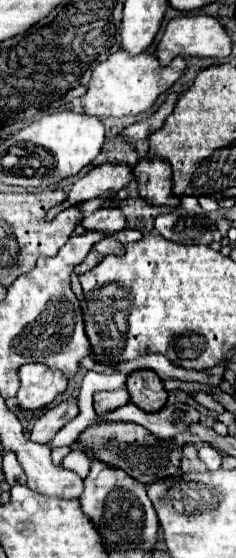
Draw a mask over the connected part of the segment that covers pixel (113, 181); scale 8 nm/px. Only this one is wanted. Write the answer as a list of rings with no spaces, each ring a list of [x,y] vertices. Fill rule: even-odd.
[[[124,164],[96,166],[84,178],[74,182],[72,190],[68,192],[68,198],[62,204],[53,207],[46,218],[52,220],[62,210],[66,210],[70,206],[78,206],[84,200],[92,200],[92,198],[98,198],[98,196],[104,196],[104,194],[116,194],[118,190],[128,186],[130,180],[132,180],[130,168],[124,166]]]

